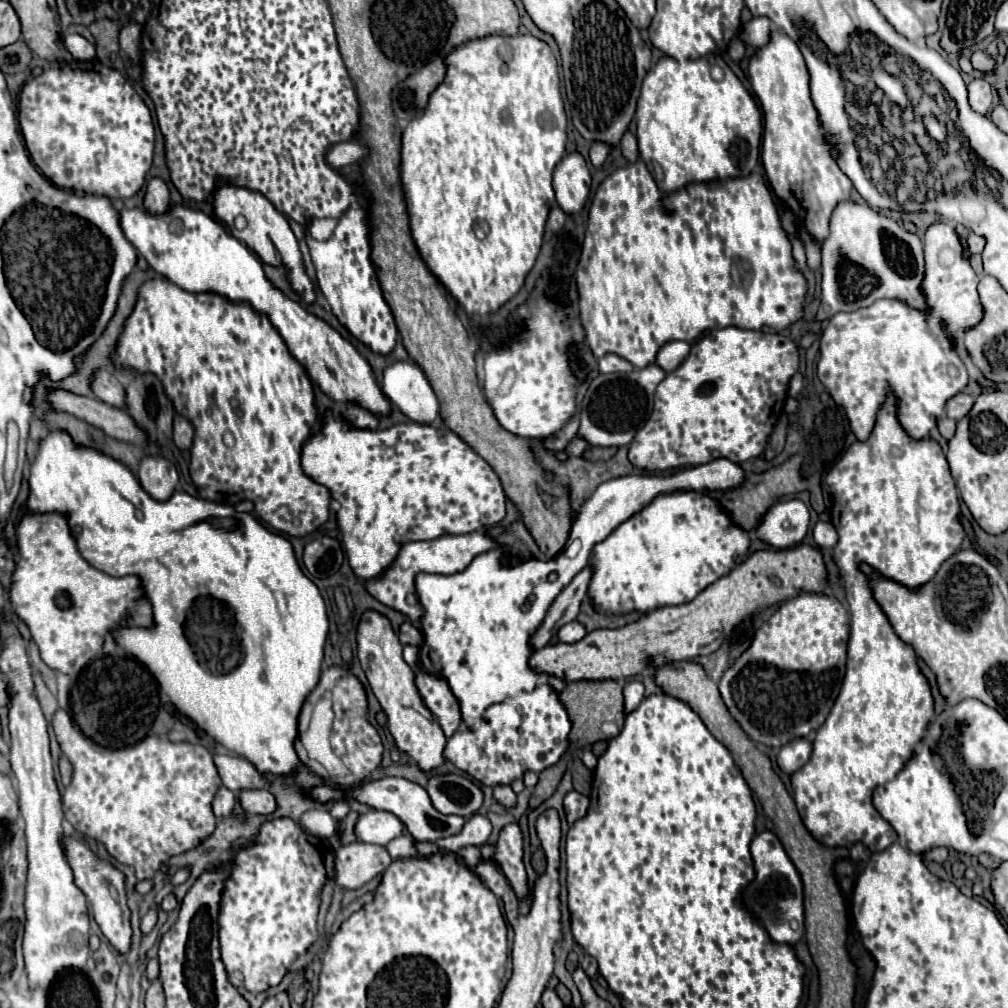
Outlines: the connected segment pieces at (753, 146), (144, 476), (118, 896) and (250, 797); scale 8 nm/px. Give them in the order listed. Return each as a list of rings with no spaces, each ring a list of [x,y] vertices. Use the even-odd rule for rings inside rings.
[[[720,54],[678,62],[662,56],[642,82],[636,110],[636,138],[642,160],[664,192],[692,182],[748,176],[760,158],[762,114],[756,100],[734,76]],[[712,64],[724,70],[722,80],[710,76]]]
[[[146,456],[138,468],[138,480],[154,500],[168,500],[168,496],[176,490],[178,472],[166,458]]]
[[[66,836],[64,838],[64,848],[66,848],[66,856],[68,862],[74,870],[74,884],[86,894],[86,898],[92,904],[92,912],[94,912],[94,920],[100,926],[102,934],[108,938],[108,942],[114,946],[114,950],[118,954],[128,954],[130,946],[132,946],[132,912],[128,908],[128,894],[126,894],[126,876],[108,860],[98,858],[84,842]]]
[[[264,788],[262,790],[242,790],[240,802],[248,814],[266,814],[268,816],[278,808],[274,794]]]

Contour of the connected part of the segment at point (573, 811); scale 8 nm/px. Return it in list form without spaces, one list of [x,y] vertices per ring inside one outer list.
[[[576,790],[568,792],[564,798],[564,814],[566,814],[568,824],[572,826],[578,818],[586,816],[586,812],[588,812],[588,798],[578,794]]]

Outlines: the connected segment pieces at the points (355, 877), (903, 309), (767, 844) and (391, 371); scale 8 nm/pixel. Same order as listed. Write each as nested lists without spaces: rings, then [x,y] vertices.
[[[352,842],[340,846],[336,852],[334,884],[342,890],[358,890],[370,882],[378,872],[388,868],[392,858],[384,846]]]
[[[936,220],[928,226],[924,234],[924,258],[926,272],[920,286],[920,292],[926,298],[926,308],[912,308],[902,300],[884,298],[876,300],[870,308],[860,308],[856,312],[838,312],[830,318],[828,328],[820,338],[820,360],[818,360],[818,378],[830,392],[830,396],[840,404],[850,420],[852,432],[858,440],[866,440],[880,404],[888,392],[894,392],[898,398],[898,416],[902,428],[916,440],[924,438],[930,428],[936,426],[940,414],[944,414],[946,402],[962,392],[968,384],[968,370],[958,352],[958,344],[966,330],[980,324],[984,316],[984,306],[978,296],[978,274],[968,262],[968,254],[954,226],[944,220]]]
[[[772,832],[758,834],[750,844],[752,860],[756,864],[756,880],[744,890],[746,908],[758,916],[778,944],[796,944],[804,934],[804,906],[802,906],[802,880],[784,852],[780,840]]]
[[[398,360],[384,370],[382,392],[412,422],[430,424],[438,414],[438,398],[412,360]]]

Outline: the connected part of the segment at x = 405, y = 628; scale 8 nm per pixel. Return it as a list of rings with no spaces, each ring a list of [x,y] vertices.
[[[404,622],[400,626],[400,642],[402,644],[412,644],[412,646],[420,646],[422,644],[422,634],[420,628],[412,622]]]

